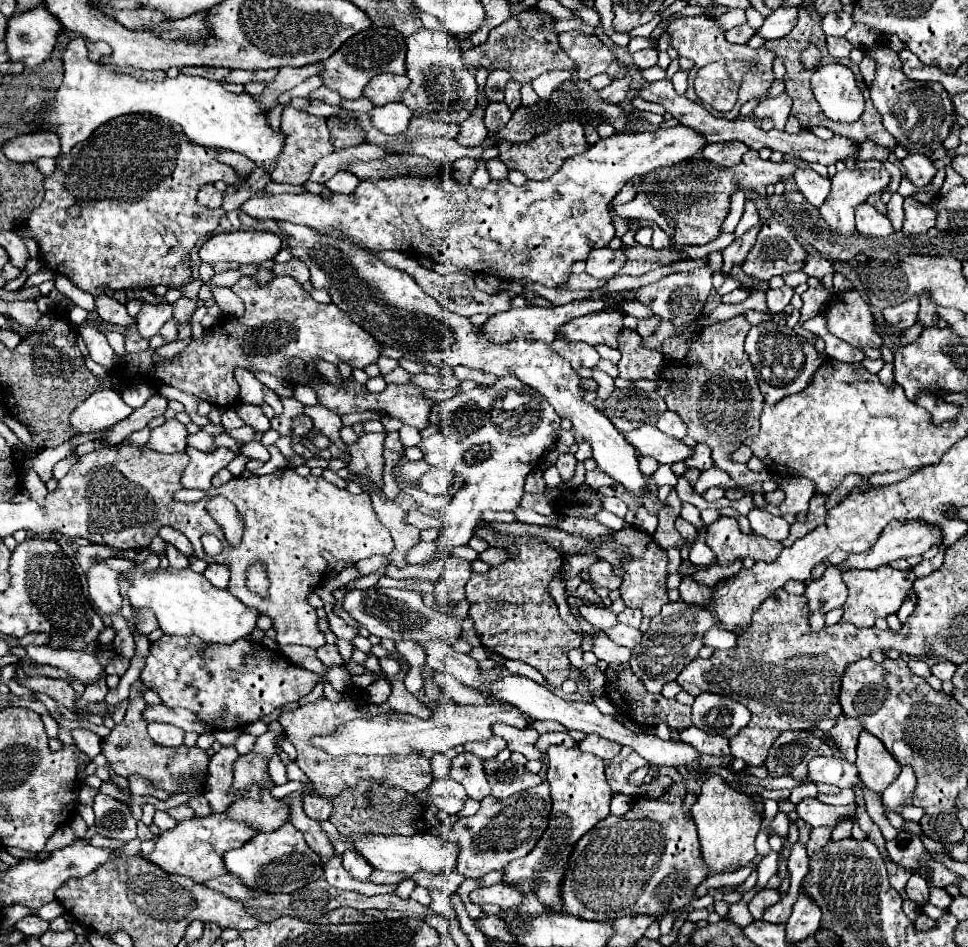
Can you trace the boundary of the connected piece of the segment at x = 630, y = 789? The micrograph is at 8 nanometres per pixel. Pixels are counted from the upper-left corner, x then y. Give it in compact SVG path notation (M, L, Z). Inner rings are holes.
M631 752L629 758L625 758L625 760L619 762L619 764L609 764L609 766L605 768L605 776L607 776L607 782L609 782L609 786L613 788L613 792L623 792L623 794L629 794L629 796L637 794L639 788L637 788L637 786L629 786L629 784L627 784L627 776L629 776L633 770L641 768L641 766L647 766L647 760L643 760L637 752Z

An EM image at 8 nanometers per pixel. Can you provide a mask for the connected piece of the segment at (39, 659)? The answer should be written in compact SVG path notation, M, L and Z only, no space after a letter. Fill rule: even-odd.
M27 646L27 658L37 664L49 664L63 668L73 678L89 684L99 676L101 664L97 662L93 652L73 652L73 650L51 650L47 646Z

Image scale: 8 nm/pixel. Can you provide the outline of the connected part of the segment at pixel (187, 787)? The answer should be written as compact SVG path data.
M135 682L131 686L131 696L129 696L129 706L127 706L127 714L123 718L121 724L117 724L111 734L101 742L101 750L107 756L113 772L117 772L123 778L131 778L135 774L147 778L155 788L161 788L169 794L187 794L187 792L197 792L201 790L201 786L205 784L205 776L207 776L207 766L209 766L209 756L195 748L163 748L157 746L147 731L147 722L139 716L139 712L143 712L143 698L139 696L139 692L143 692L145 686L141 682Z

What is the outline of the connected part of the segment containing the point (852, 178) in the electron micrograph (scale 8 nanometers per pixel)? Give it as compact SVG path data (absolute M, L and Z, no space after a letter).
M843 170L831 178L831 194L819 208L829 230L841 236L855 232L855 206L871 194L883 192L889 184L889 172L881 170Z

